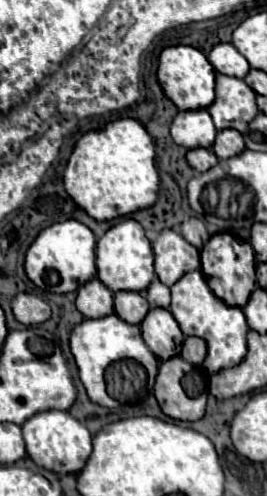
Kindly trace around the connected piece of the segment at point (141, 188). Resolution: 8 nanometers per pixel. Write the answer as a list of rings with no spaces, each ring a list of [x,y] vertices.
[[[116,119],[102,131],[90,131],[76,143],[66,171],[66,193],[96,221],[110,221],[156,203],[160,177],[154,165],[154,141],[136,119]]]

